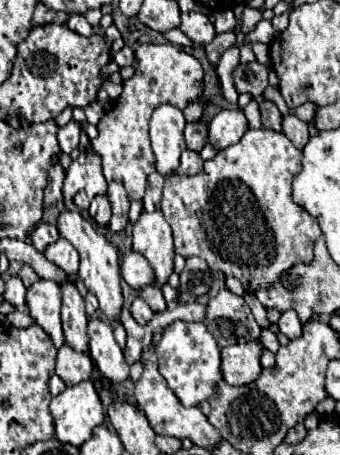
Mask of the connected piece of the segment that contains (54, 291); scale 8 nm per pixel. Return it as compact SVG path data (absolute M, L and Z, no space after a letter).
M39 279L27 289L27 307L33 321L43 327L53 345L59 349L65 343L61 329L61 287L55 281Z

